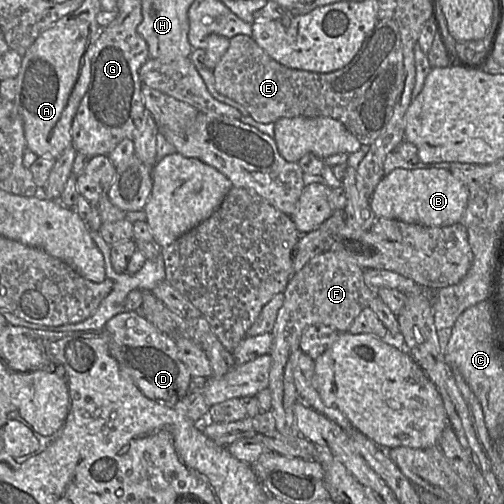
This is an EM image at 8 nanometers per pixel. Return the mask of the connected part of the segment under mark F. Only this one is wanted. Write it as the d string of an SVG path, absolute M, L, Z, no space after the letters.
M325 251L316 255L300 271L294 273L282 293L284 301L278 311L273 329L270 332L272 345L269 355L272 358L272 365L268 387L271 392L271 410L275 416L276 430L284 436L301 436L294 416L294 406L299 400L299 396L293 381L293 369L296 367L299 359L301 334L306 327L313 324L330 326L338 332L348 331L354 319L364 308L369 306L370 300L375 295L375 290L371 289L365 283L363 272L364 269L344 253Z

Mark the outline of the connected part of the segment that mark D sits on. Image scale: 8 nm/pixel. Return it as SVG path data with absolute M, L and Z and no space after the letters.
M123 311L111 318L104 329L109 334L111 356L147 398L175 404L189 393L193 378L178 357L175 340L156 328L139 311Z

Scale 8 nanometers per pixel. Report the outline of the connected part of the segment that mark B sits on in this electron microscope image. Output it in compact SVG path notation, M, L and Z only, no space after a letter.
M396 168L382 178L369 198L369 204L377 218L395 219L426 227L446 227L461 221L468 198L467 186L449 170Z

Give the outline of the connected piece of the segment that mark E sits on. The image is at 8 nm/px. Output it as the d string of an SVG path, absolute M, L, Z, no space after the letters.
M393 19L378 21L353 60L345 67L329 73L285 67L273 60L251 36L236 35L229 40L227 51L212 70L215 89L221 95L241 104L260 123L275 123L280 118L299 116L330 117L340 121L361 145L371 146L384 132L404 88L402 43L398 26Z

